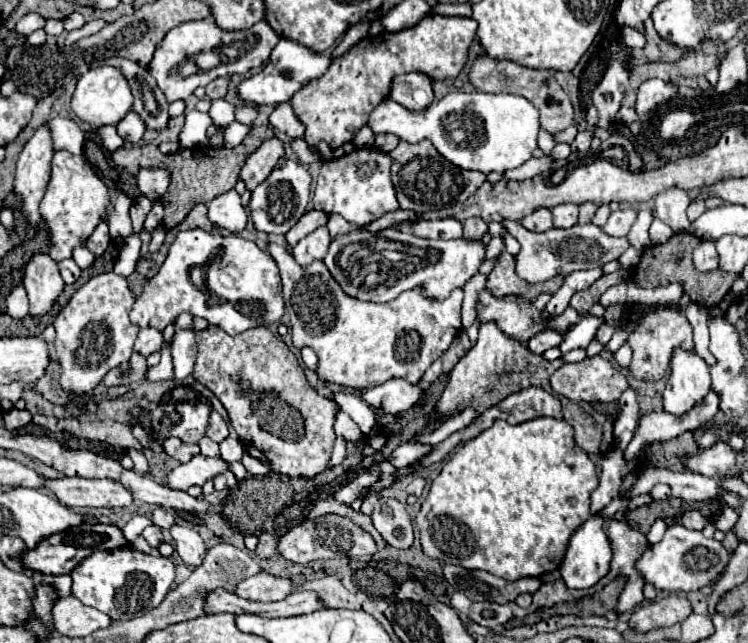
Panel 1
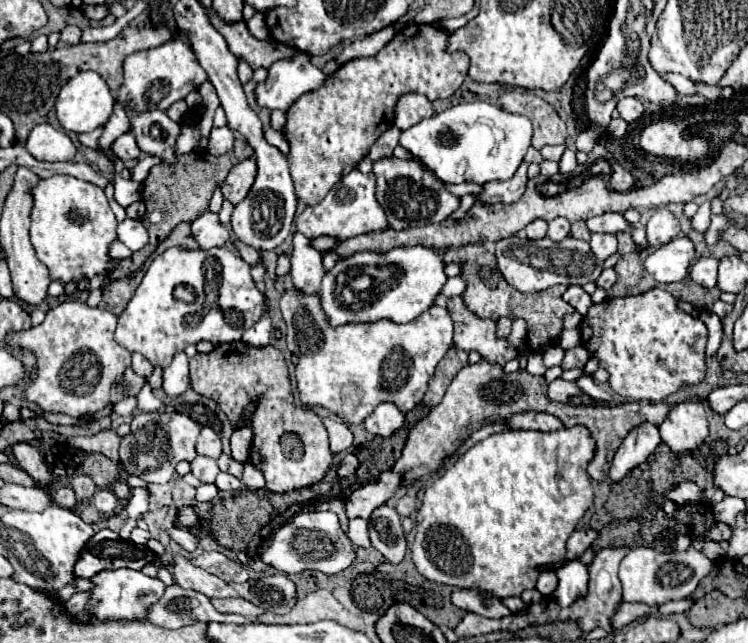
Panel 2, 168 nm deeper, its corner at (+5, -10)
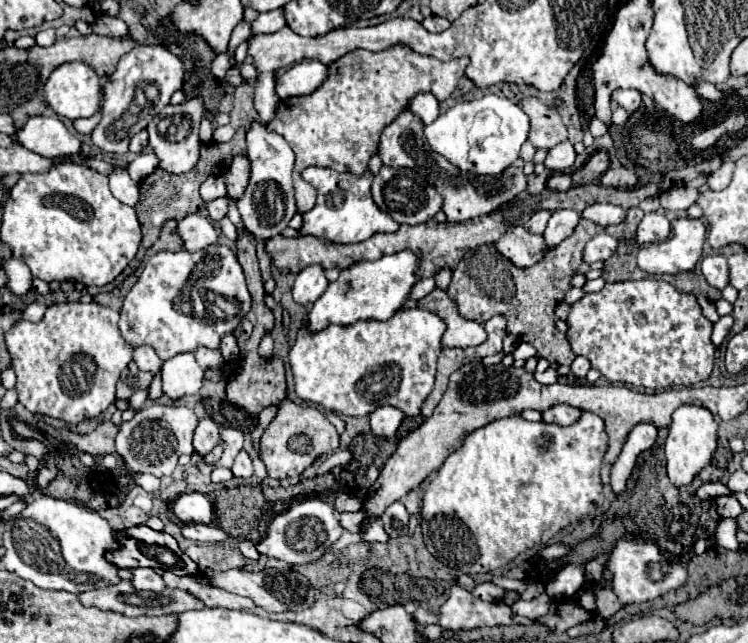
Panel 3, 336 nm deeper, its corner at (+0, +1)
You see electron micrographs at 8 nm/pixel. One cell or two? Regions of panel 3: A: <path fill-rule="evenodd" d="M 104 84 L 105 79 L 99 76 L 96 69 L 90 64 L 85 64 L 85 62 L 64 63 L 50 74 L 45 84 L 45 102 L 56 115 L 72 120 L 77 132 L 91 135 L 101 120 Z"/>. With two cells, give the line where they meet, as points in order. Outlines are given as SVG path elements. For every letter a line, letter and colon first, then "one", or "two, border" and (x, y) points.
A: two, border (100, 111), (88, 117), (72, 120)

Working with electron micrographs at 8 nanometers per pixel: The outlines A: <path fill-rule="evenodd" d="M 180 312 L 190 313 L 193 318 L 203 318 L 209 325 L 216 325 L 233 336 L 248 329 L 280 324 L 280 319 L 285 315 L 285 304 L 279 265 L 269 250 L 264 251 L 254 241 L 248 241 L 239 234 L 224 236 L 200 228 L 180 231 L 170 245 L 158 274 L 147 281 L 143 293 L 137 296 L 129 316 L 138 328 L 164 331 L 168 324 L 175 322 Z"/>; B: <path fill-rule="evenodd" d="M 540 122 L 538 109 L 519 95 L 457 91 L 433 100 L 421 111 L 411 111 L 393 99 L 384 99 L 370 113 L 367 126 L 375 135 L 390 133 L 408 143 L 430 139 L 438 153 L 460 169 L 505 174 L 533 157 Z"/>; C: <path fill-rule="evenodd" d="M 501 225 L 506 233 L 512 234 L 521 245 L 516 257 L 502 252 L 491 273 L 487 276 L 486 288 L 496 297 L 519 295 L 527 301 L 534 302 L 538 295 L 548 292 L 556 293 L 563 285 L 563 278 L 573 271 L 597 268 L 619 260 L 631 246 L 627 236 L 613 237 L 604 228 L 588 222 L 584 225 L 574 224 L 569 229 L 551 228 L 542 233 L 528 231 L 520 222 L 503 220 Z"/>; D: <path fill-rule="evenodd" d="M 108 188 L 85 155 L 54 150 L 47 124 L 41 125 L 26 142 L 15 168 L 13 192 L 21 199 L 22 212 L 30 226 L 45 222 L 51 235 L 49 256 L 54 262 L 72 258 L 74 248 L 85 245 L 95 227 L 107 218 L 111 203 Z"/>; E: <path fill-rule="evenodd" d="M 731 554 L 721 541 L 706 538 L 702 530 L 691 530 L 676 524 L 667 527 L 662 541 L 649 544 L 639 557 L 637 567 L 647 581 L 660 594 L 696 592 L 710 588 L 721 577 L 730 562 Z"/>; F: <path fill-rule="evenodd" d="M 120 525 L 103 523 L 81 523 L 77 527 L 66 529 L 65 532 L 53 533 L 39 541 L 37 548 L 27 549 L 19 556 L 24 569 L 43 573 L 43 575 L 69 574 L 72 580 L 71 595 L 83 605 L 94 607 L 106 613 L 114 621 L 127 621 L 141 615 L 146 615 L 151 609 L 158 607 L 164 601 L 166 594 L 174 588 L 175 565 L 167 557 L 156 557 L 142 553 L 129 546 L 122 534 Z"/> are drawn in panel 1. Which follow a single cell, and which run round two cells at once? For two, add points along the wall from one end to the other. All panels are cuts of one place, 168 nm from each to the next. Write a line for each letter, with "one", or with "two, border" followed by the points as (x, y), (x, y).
A: one
B: one
C: two, border (515, 257), (515, 272), (530, 283), (541, 282), (557, 274), (563, 277)
D: two, border (55, 151), (50, 160), (49, 179), (38, 206), (42, 220)
E: one
F: two, border (128, 546), (117, 547), (111, 550), (99, 549), (93, 551), (68, 573)

